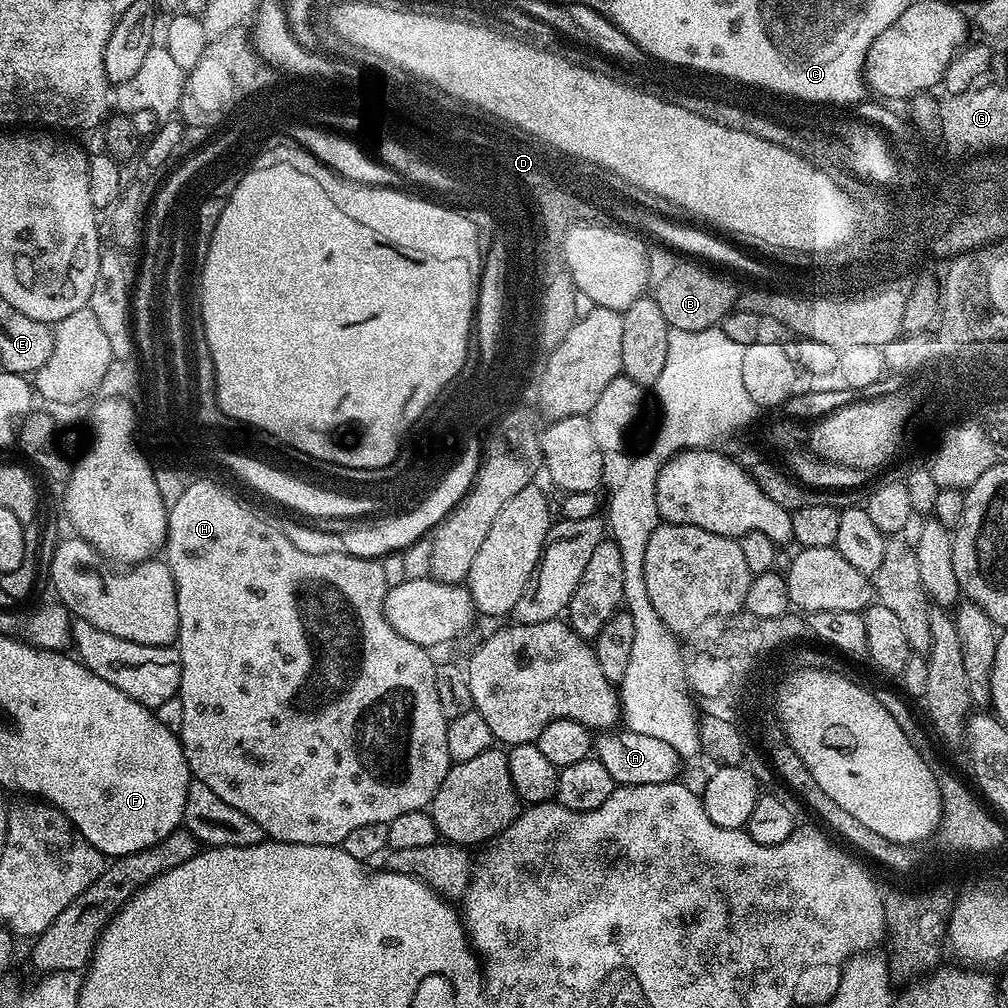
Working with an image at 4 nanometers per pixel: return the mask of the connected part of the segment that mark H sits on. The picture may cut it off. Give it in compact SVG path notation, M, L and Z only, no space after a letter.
M193 479L194 487L188 488L184 493L183 500L179 504L170 504L168 508L168 539L166 541L166 563L176 587L176 601L178 602L178 634L176 635L175 647L180 653L180 691L178 697L182 702L182 724L178 731L180 745L184 751L184 757L188 763L189 773L195 779L206 782L222 802L230 802L230 806L238 806L242 814L250 814L258 826L262 826L265 837L269 840L281 840L283 844L305 844L306 846L337 846L343 845L346 834L358 830L358 826L370 826L371 824L389 824L398 814L410 814L410 810L425 811L431 805L434 794L438 794L438 786L442 786L442 778L446 778L453 761L447 752L447 732L449 719L442 714L442 705L438 702L438 689L434 686L434 674L436 673L437 661L432 660L433 653L429 649L410 642L410 638L402 638L398 634L384 613L384 599L389 587L386 582L386 574L382 574L380 560L367 560L350 556L343 550L336 552L307 552L304 548L292 544L288 536L283 536L276 528L271 528L260 516L255 516L242 501L236 496L231 496L220 484L212 480Z

